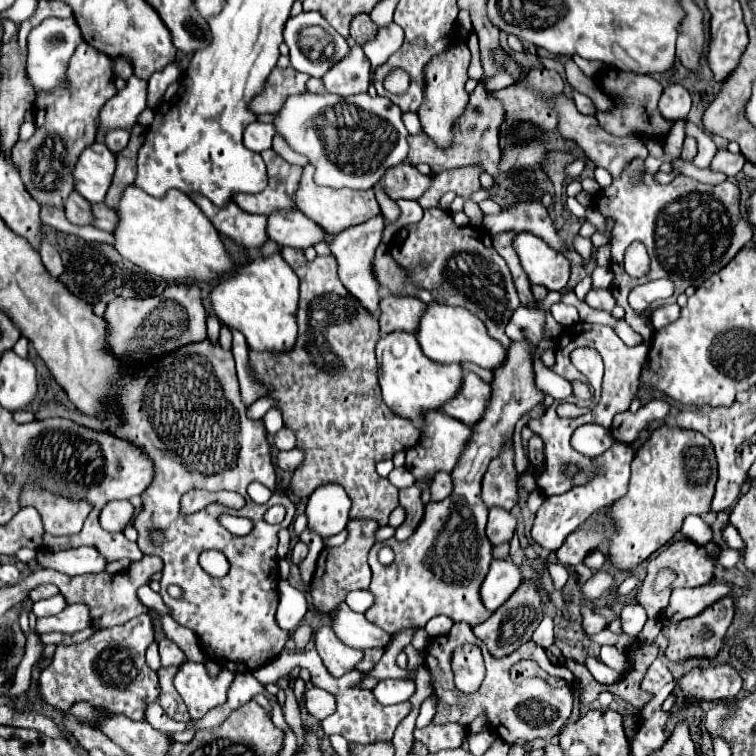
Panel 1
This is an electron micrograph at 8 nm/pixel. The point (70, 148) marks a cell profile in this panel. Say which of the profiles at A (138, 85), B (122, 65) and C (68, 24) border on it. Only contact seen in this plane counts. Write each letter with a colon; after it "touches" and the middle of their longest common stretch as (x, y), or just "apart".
A: touches (102, 108)
B: touches (111, 67)
C: touches (65, 72)

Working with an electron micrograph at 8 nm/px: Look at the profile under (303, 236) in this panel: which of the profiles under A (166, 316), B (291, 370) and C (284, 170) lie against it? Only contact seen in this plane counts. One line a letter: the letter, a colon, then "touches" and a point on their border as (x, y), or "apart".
A: apart
B: touches (292, 247)
C: touches (280, 208)

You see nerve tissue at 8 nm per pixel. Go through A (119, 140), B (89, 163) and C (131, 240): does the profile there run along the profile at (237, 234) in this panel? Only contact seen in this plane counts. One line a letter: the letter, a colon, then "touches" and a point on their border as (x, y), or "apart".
A: apart
B: apart
C: touches (204, 214)

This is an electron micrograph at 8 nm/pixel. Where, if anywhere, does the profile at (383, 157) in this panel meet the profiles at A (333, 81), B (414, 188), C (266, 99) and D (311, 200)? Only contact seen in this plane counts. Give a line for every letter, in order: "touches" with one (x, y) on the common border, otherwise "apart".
A: touches (343, 95)
B: touches (388, 168)
C: touches (287, 98)
D: touches (333, 187)

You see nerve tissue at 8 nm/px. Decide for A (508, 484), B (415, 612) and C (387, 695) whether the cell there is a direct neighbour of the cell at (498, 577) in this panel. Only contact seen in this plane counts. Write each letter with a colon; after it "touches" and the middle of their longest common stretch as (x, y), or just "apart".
A: apart
B: touches (480, 589)
C: apart

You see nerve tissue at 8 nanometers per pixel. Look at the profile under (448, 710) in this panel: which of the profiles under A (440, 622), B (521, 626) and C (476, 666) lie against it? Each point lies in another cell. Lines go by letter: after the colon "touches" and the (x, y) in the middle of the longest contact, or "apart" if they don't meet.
A: touches (444, 634)
B: touches (489, 651)
C: touches (452, 670)

